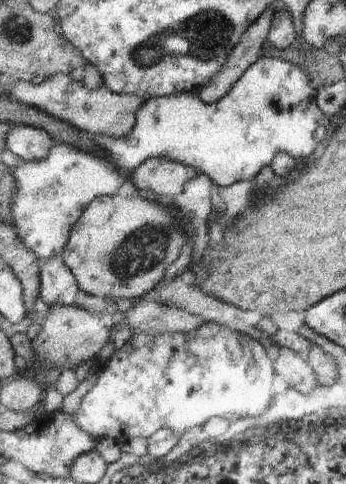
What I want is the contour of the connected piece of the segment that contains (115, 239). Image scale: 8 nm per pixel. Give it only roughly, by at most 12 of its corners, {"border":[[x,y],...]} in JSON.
{"border":[[106,196],[62,259],[83,292],[141,300],[186,242],[157,197]]}

